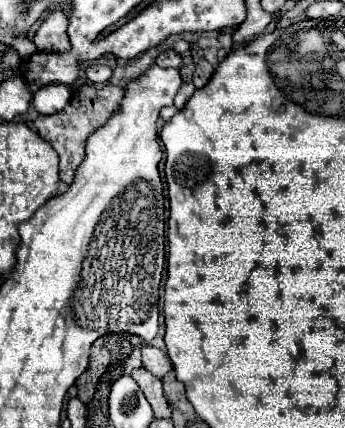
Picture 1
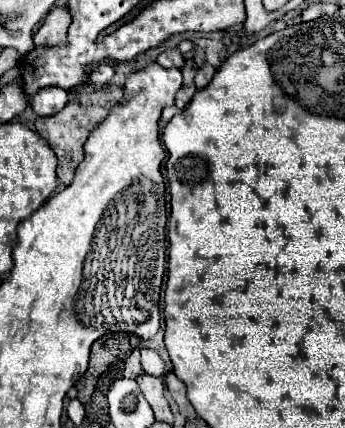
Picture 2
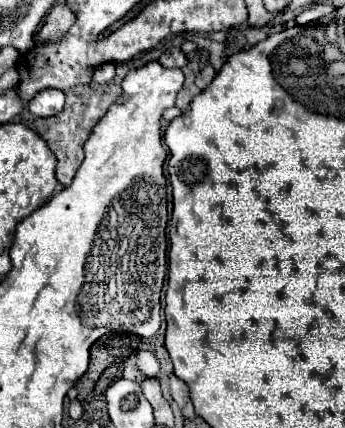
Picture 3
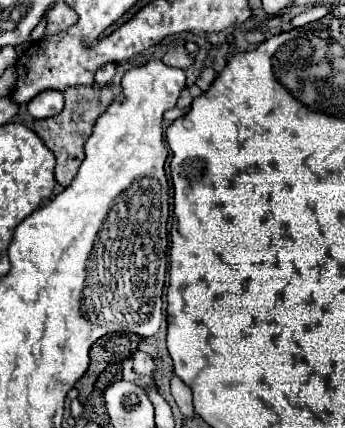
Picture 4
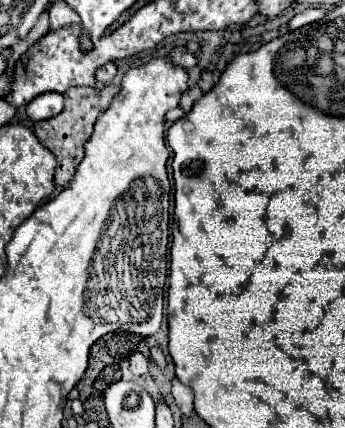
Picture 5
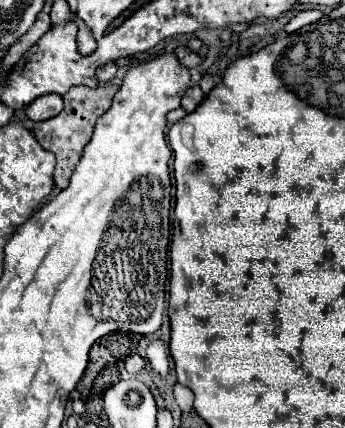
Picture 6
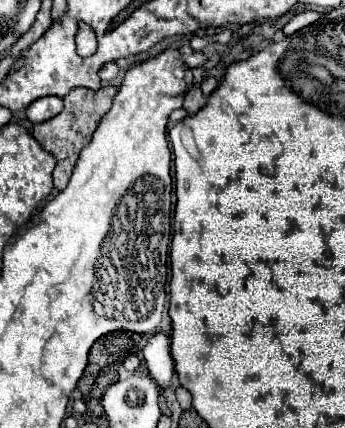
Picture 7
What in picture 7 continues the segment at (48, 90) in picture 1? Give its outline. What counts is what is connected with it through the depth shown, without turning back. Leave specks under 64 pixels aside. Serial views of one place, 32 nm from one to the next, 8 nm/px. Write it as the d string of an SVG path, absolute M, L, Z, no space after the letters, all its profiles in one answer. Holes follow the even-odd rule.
M42 96L40 100L32 102L28 108L26 108L26 116L30 122L38 124L38 122L46 122L50 118L54 118L56 114L62 112L62 98L58 96Z

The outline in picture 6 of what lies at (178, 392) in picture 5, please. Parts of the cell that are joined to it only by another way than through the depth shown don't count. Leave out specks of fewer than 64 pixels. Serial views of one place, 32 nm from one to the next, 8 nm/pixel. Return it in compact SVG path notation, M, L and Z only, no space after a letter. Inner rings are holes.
M180 382L174 384L174 398L178 402L178 406L182 406L184 412L192 412L192 402L194 402L194 394L190 388L182 386Z

